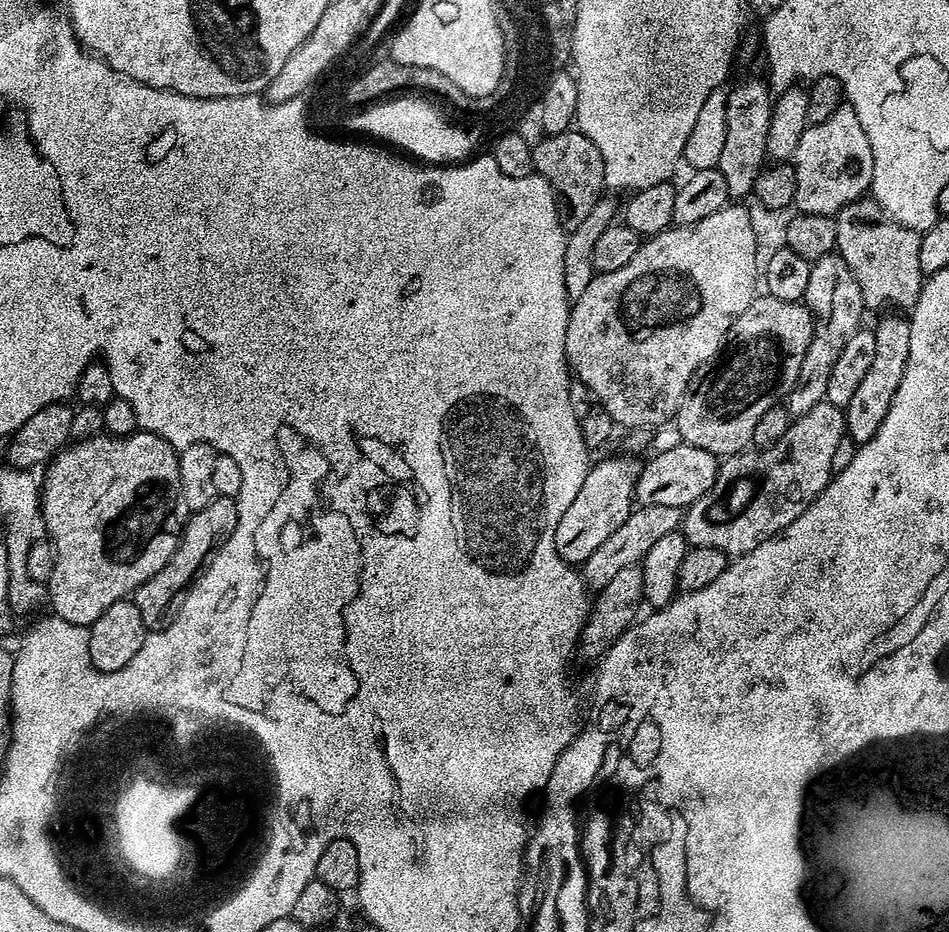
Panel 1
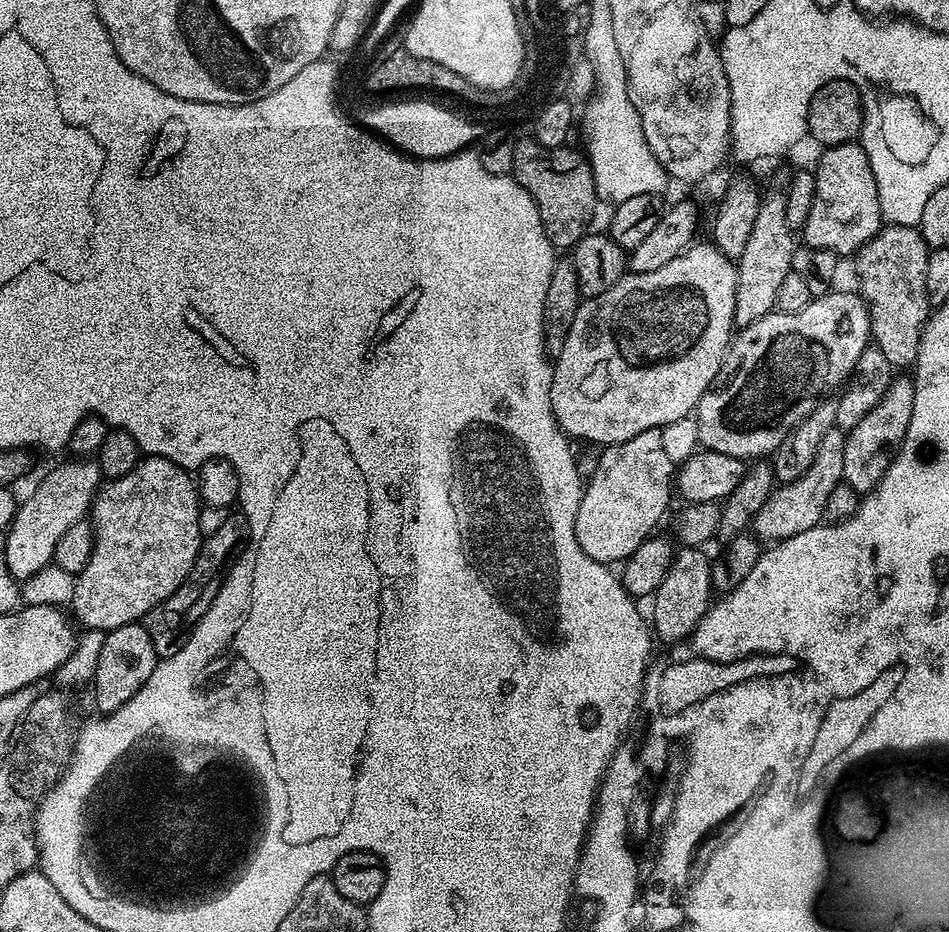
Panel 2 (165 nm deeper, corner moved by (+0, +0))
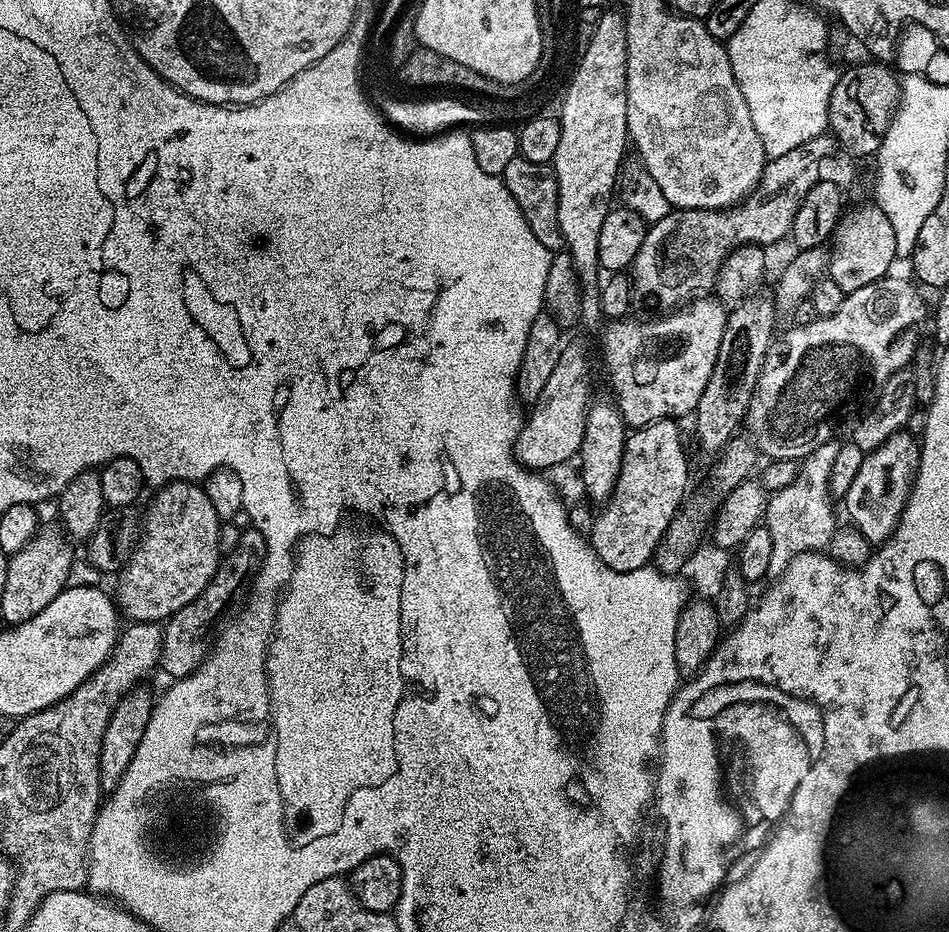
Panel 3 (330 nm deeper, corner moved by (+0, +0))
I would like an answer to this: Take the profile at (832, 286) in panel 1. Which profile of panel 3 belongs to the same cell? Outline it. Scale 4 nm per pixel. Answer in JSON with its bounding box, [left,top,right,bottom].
[762,439,840,578]

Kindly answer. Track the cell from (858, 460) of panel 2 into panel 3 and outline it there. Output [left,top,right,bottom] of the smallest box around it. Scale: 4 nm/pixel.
[842,430,920,546]

